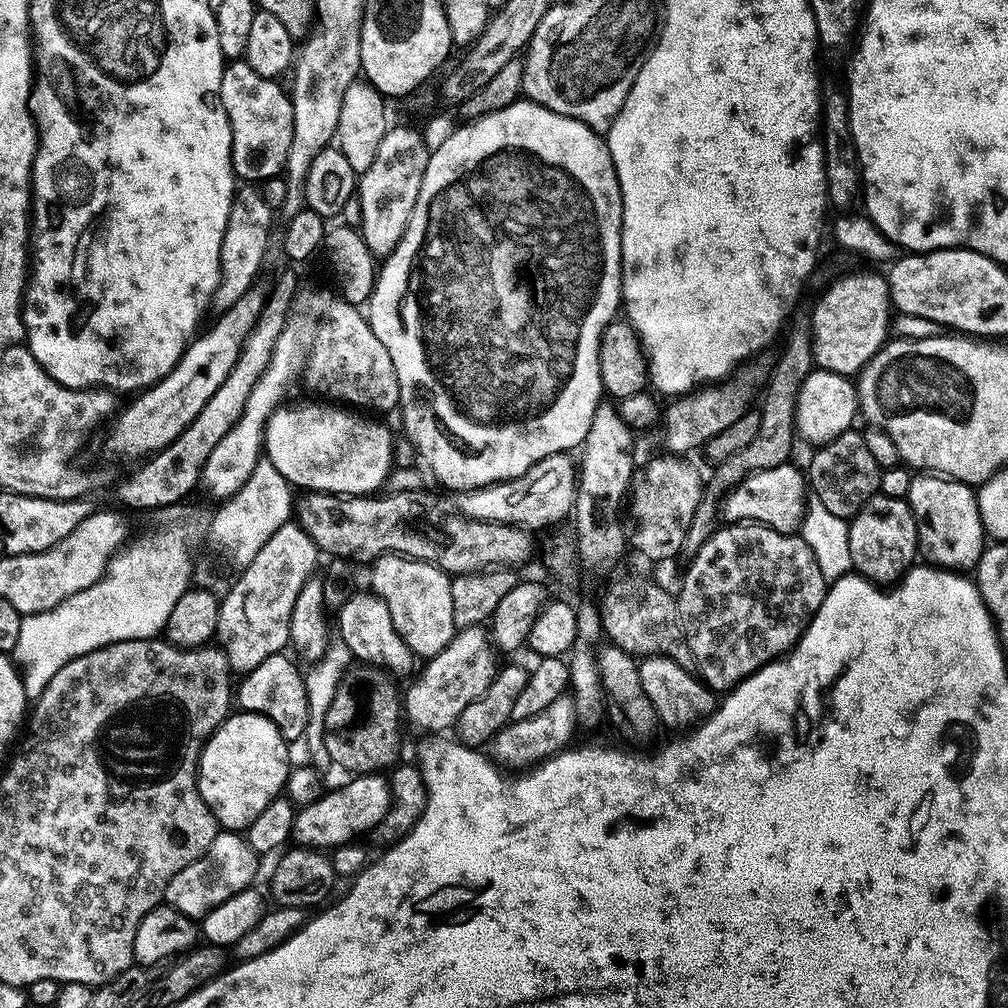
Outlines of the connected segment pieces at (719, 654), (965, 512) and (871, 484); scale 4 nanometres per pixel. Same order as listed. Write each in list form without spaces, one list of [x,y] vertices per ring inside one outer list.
[[[745,522],[719,527],[712,533],[711,538],[696,551],[688,564],[689,566],[680,586],[680,592],[677,591],[676,594],[680,631],[692,652],[697,675],[715,692],[726,692],[735,688],[745,677],[751,676],[758,671],[762,665],[771,663],[790,652],[793,645],[800,639],[801,634],[804,633],[809,621],[812,620],[813,614],[817,612],[825,600],[825,594],[828,589],[828,581],[823,576],[815,556],[809,551],[801,535],[775,531],[773,528],[761,524]]]
[[[916,474],[906,499],[914,514],[919,555],[929,565],[945,570],[975,569],[986,547],[986,533],[973,485],[939,474]]]
[[[849,430],[834,438],[828,444],[821,444],[815,449],[812,461],[806,468],[806,480],[810,485],[811,495],[822,500],[822,504],[831,514],[843,518],[855,516],[856,511],[880,490],[880,474],[882,469],[864,441],[864,432]]]

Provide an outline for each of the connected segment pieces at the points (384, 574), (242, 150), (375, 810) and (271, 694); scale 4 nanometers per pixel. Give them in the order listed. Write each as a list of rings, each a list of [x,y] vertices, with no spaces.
[[[395,554],[378,557],[370,571],[371,591],[386,602],[386,610],[390,610],[394,630],[398,630],[402,642],[406,642],[417,657],[437,656],[458,631],[454,622],[454,602],[450,598],[452,576],[425,560],[411,560],[409,556]]]
[[[243,58],[225,63],[220,97],[232,131],[232,168],[241,181],[265,182],[272,177],[279,177],[285,171],[294,135],[294,110],[291,95],[285,89],[283,92],[278,85],[276,80],[262,78],[262,74],[255,72]]]
[[[365,772],[353,775],[341,788],[325,791],[312,804],[305,804],[296,813],[292,836],[297,845],[305,848],[335,850],[347,845],[354,836],[379,829],[392,810],[392,785],[387,775]]]
[[[288,654],[266,658],[266,662],[254,666],[254,670],[246,673],[241,679],[244,681],[241,684],[239,681],[234,692],[235,703],[243,711],[257,712],[270,718],[270,722],[274,722],[274,726],[278,726],[284,739],[289,742],[299,741],[303,737],[308,718],[307,692],[304,685],[305,673],[299,672],[295,663],[297,664],[297,661]]]

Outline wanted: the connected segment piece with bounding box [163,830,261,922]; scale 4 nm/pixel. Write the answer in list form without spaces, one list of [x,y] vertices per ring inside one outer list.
[[[217,831],[214,842],[210,842],[210,850],[206,850],[198,862],[190,862],[186,870],[178,870],[178,874],[170,878],[163,903],[189,920],[199,921],[234,894],[253,887],[257,883],[256,871],[260,868],[260,860],[261,857],[249,847],[247,839],[239,831]]]

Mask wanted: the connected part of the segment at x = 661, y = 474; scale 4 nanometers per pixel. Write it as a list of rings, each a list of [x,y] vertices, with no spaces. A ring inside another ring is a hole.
[[[660,454],[660,457],[647,462],[646,465],[635,467],[631,478],[631,486],[628,495],[628,507],[630,516],[634,522],[634,529],[628,532],[628,544],[644,558],[654,562],[662,562],[677,556],[683,551],[686,532],[693,521],[694,511],[698,508],[704,489],[704,478],[700,476],[697,468],[684,461],[680,456],[672,454]]]

